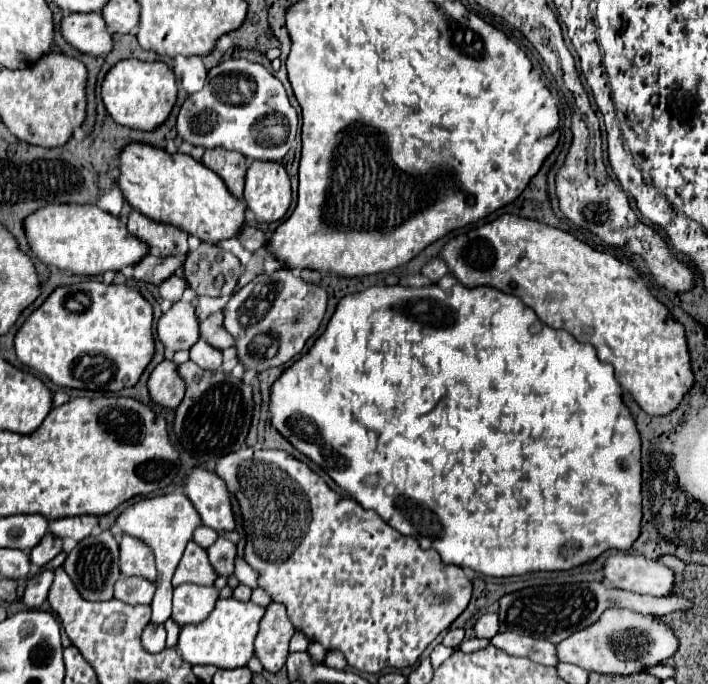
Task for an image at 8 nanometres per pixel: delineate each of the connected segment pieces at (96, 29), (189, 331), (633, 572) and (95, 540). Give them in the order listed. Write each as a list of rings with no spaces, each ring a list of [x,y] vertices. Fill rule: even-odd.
[[[70,13],[62,19],[60,33],[80,53],[106,55],[112,49],[112,39],[100,13]]]
[[[176,301],[158,319],[158,337],[166,347],[166,355],[180,349],[190,349],[198,341],[198,319],[194,315],[194,305]]]
[[[610,555],[604,563],[604,585],[640,595],[664,597],[672,589],[672,571],[640,555]]]
[[[100,531],[98,535],[90,535],[82,539],[66,557],[64,569],[68,571],[70,579],[74,581],[80,595],[84,595],[88,601],[108,601],[112,597],[112,585],[116,583],[116,577],[120,575],[120,547],[118,541],[110,531]]]

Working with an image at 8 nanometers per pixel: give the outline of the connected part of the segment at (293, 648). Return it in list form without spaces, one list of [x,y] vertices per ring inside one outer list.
[[[296,631],[290,641],[289,652],[302,652],[306,649],[308,649],[308,639],[300,631]]]

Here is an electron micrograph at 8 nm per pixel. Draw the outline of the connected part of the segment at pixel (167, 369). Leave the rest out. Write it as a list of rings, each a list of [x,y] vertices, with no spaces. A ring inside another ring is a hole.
[[[162,361],[148,377],[148,393],[154,403],[162,407],[176,407],[184,397],[184,381],[180,379],[176,365]]]

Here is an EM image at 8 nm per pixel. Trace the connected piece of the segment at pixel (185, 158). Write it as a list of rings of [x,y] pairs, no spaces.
[[[134,141],[120,149],[118,161],[120,175],[116,177],[116,185],[130,207],[152,221],[174,225],[188,235],[210,243],[230,239],[238,233],[238,229],[242,229],[246,211],[244,201],[232,197],[226,191],[224,181],[190,155],[182,155],[178,151],[168,153],[148,143]]]

